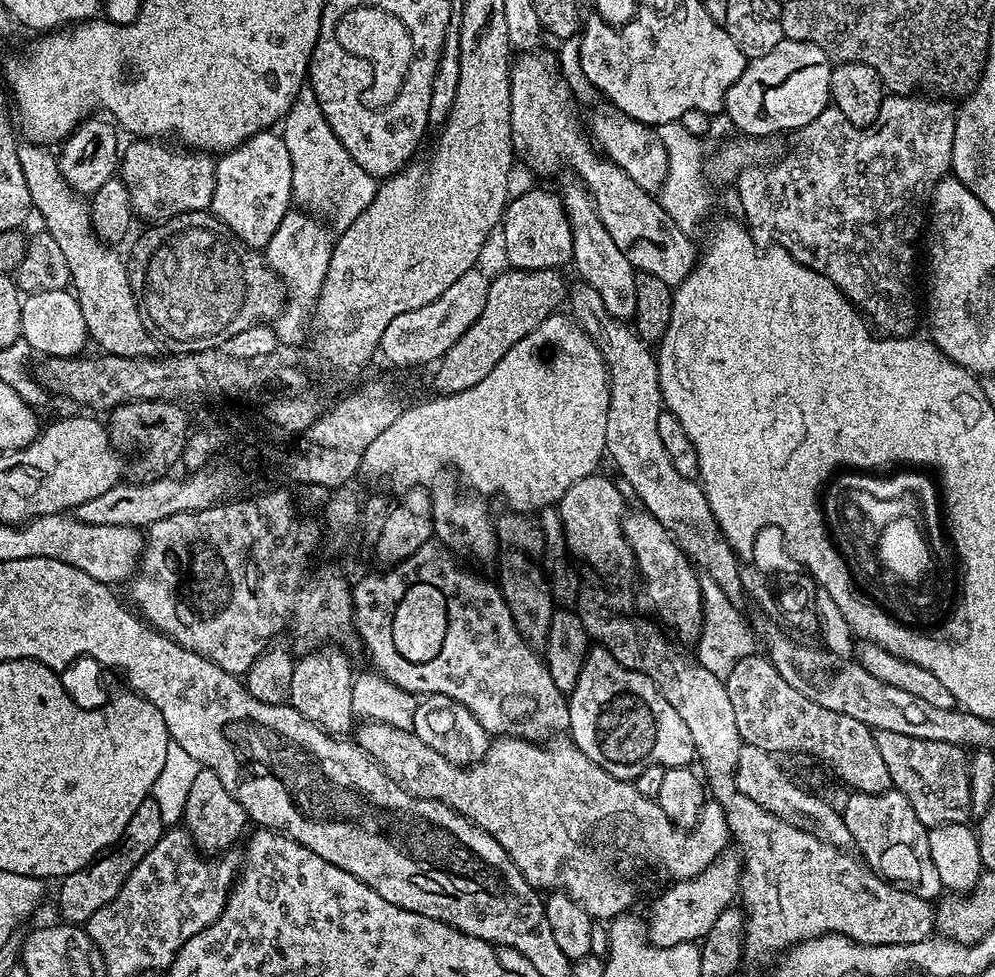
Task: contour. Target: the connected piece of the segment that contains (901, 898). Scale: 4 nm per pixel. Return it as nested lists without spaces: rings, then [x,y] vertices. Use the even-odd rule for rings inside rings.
[[[593,474],[574,482],[574,486],[570,486],[566,494],[562,494],[558,505],[571,559],[584,563],[588,580],[593,584],[589,592],[588,589],[581,591],[578,597],[578,615],[589,637],[597,645],[605,648],[622,666],[646,674],[646,678],[660,687],[666,702],[670,702],[682,722],[686,722],[690,738],[694,738],[696,760],[704,767],[702,776],[706,781],[707,791],[711,799],[722,806],[726,822],[732,831],[732,840],[742,857],[738,900],[746,913],[744,960],[760,960],[771,952],[780,954],[795,944],[803,944],[804,941],[819,936],[845,936],[859,944],[909,944],[929,939],[936,926],[936,914],[929,901],[923,900],[914,890],[897,886],[884,877],[877,876],[855,855],[847,856],[843,847],[822,842],[814,838],[814,834],[782,822],[782,818],[770,814],[770,810],[762,810],[762,806],[756,805],[738,790],[736,767],[742,741],[738,734],[738,721],[734,719],[734,706],[730,703],[727,683],[710,674],[700,663],[693,663],[691,660],[692,665],[687,654],[679,652],[671,639],[664,640],[663,634],[650,621],[643,620],[640,616],[623,616],[620,613],[632,608],[632,583],[635,585],[638,580],[636,559],[624,537],[622,525],[626,507],[624,508],[624,496],[620,493],[621,485],[600,475]]]

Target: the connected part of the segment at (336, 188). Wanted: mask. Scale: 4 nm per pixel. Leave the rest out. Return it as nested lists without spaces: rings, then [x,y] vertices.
[[[311,86],[298,93],[291,110],[284,116],[282,135],[286,150],[290,150],[292,198],[301,209],[312,214],[325,212],[330,219],[336,220],[337,229],[343,230],[374,202],[377,177],[366,174],[366,170],[346,154],[346,146],[342,146],[334,130],[330,130]]]

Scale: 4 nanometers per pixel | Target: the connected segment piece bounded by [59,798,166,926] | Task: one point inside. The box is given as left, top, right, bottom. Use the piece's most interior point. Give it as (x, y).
(82, 894)

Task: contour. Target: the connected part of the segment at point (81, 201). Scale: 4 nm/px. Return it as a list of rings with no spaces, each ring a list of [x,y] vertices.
[[[24,142],[18,150],[18,162],[22,165],[22,174],[26,174],[32,207],[37,213],[40,211],[40,216],[44,219],[43,231],[49,232],[54,242],[58,242],[62,255],[70,266],[70,288],[75,293],[86,320],[91,343],[96,343],[100,347],[99,351],[104,354],[130,359],[155,357],[158,345],[142,315],[137,297],[136,300],[132,297],[134,285],[130,279],[129,265],[120,261],[115,247],[96,237],[96,231],[92,229],[89,205],[85,197],[62,178],[57,153],[45,145]]]

